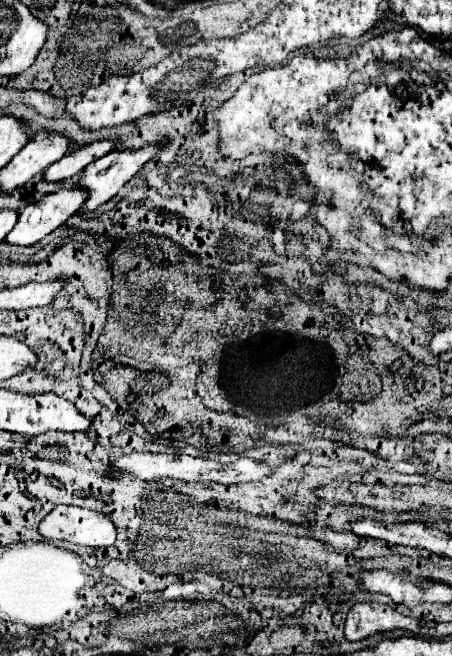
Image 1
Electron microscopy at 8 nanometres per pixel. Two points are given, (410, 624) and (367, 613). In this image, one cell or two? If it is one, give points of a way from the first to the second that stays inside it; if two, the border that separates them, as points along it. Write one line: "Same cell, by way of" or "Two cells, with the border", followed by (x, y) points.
Same cell, by way of (389, 621)

